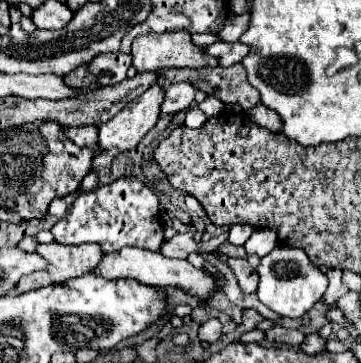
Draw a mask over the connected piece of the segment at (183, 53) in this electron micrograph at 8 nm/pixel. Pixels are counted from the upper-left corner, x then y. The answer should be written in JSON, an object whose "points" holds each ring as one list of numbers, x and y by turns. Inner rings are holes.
{"points":[[189,32,139,36,131,46,131,56,137,72,155,70,155,68,217,66,217,60,213,56,203,54,203,50,191,42]]}

